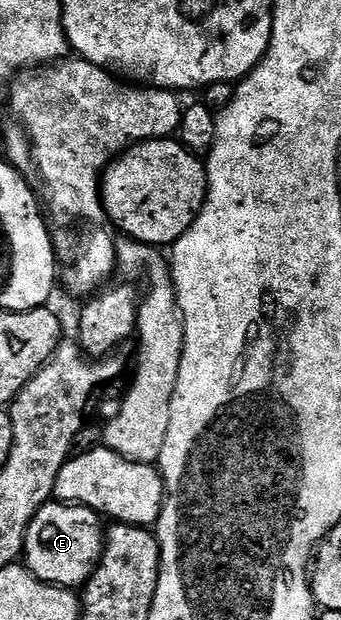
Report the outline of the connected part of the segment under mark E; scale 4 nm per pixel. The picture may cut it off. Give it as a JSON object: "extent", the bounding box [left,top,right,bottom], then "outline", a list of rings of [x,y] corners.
{"extent":[24,501,106,589],"outline":[[[56,501],[45,503],[35,513],[25,534],[24,566],[43,583],[70,589],[80,588],[88,583],[105,551],[106,528],[101,527],[101,523],[102,516],[90,507]]]}

